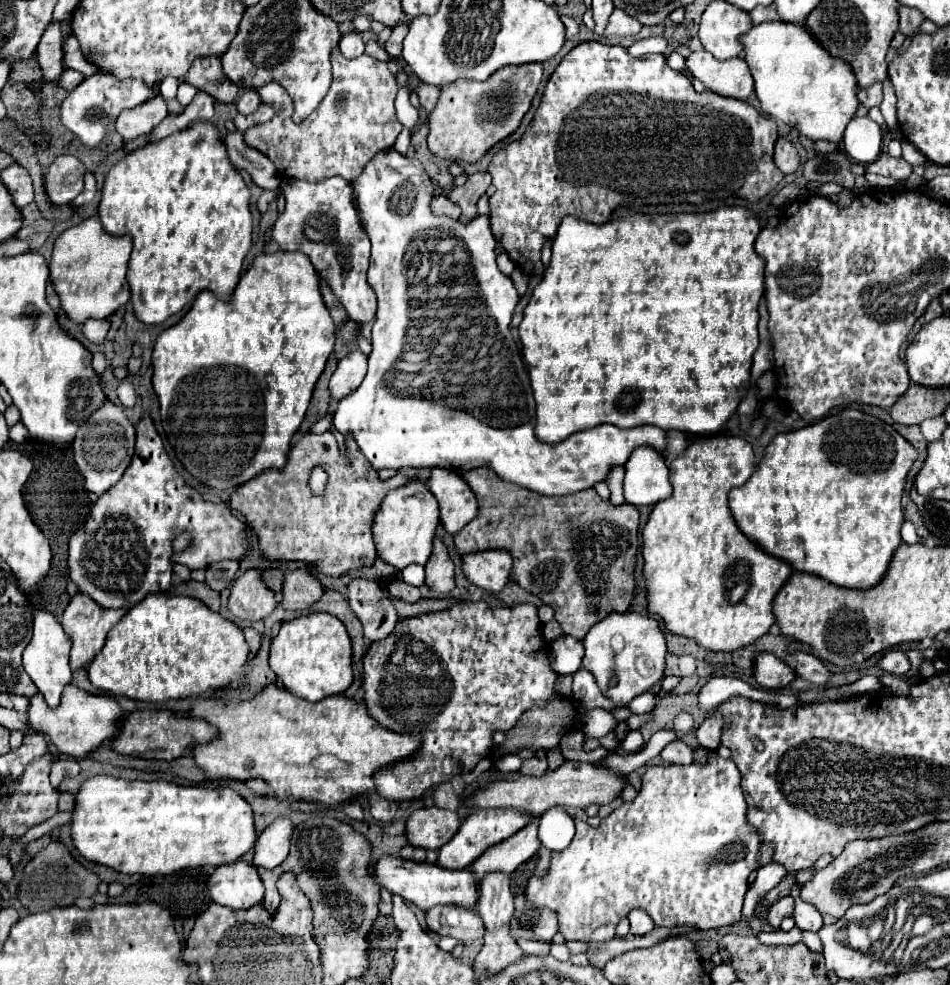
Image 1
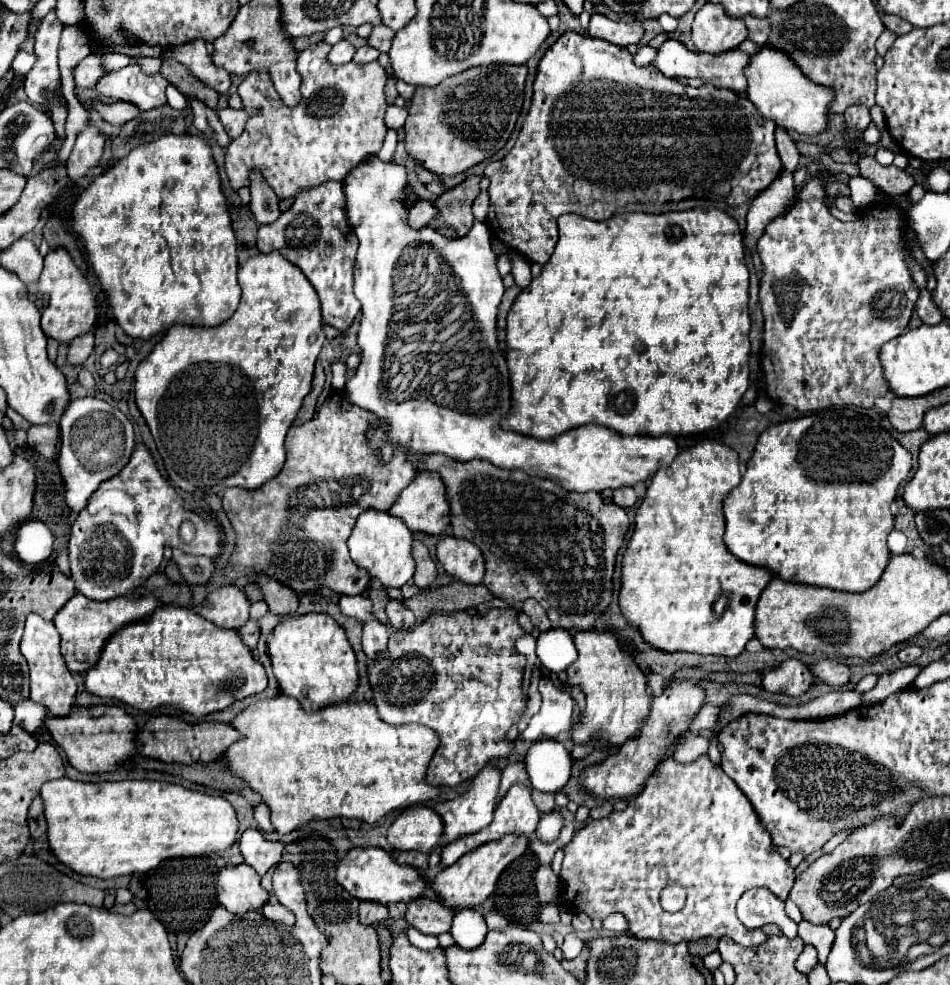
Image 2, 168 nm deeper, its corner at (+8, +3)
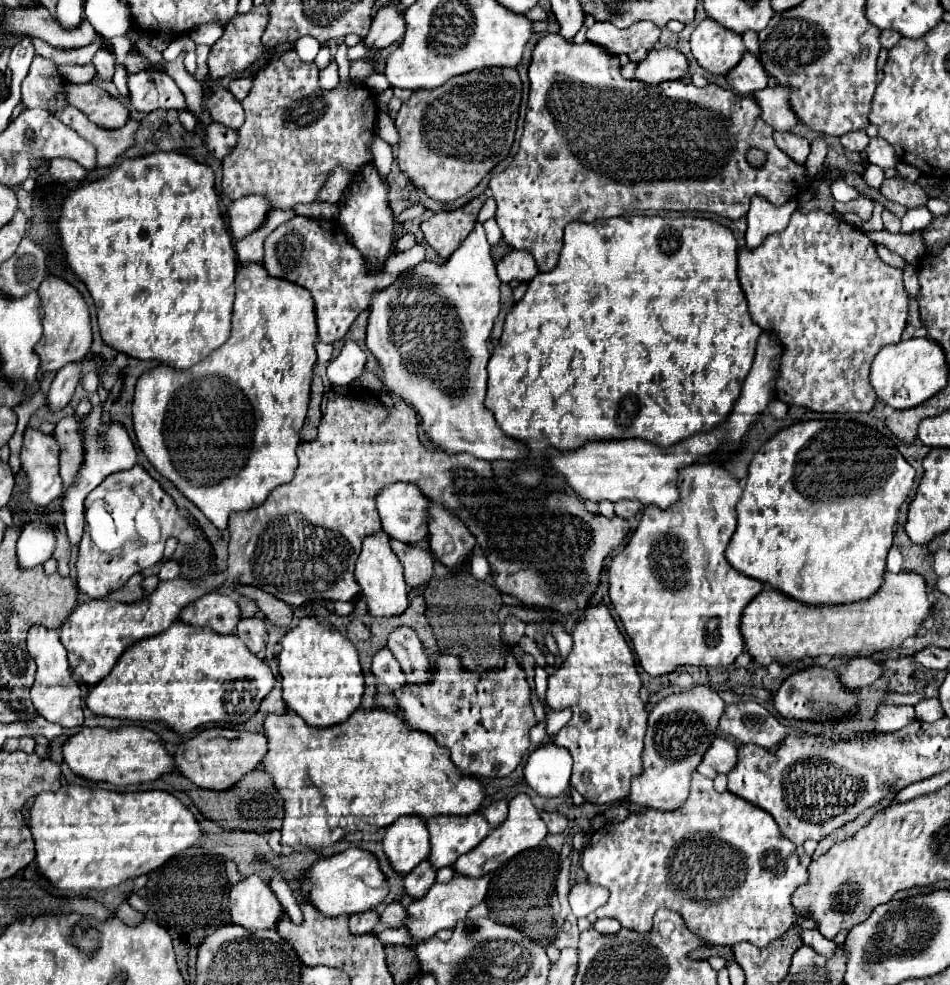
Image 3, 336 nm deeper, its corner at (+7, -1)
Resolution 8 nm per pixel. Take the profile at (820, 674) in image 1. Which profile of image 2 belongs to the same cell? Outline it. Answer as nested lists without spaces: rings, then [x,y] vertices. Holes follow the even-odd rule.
[[[820,660],[816,664],[810,664],[810,672],[814,678],[822,680],[828,686],[844,686],[850,680],[850,668],[834,660]]]

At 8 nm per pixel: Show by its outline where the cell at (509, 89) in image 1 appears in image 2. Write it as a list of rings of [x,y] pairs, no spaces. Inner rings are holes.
[[[490,64],[446,78],[438,86],[416,88],[406,118],[406,150],[438,176],[460,174],[496,154],[510,138],[524,102],[526,66]]]

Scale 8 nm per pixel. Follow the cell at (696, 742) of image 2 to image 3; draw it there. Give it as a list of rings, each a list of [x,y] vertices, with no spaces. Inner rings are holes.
[[[721,736],[715,738],[711,744],[711,750],[707,750],[703,762],[699,764],[699,774],[707,778],[715,778],[717,774],[729,774],[737,766],[737,744],[731,740],[725,740]]]

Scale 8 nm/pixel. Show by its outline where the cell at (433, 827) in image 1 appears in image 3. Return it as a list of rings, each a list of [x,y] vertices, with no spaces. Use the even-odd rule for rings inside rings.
[[[399,818],[387,828],[381,846],[393,870],[405,876],[429,854],[427,826],[421,818]]]

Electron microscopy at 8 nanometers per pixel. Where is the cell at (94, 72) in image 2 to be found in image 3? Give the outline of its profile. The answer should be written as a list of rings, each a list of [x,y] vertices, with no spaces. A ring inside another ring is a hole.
[[[107,48],[97,50],[97,54],[93,56],[93,64],[97,68],[97,76],[103,80],[111,80],[113,72],[115,72],[115,54],[109,52]]]

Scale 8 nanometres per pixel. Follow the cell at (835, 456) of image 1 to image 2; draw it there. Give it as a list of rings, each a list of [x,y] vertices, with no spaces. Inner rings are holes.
[[[840,408],[840,410],[828,410],[828,412],[816,412],[810,416],[802,416],[796,420],[788,420],[776,426],[770,426],[764,430],[758,438],[756,450],[752,458],[748,460],[748,470],[742,476],[742,482],[730,490],[730,494],[724,498],[724,518],[726,518],[726,532],[724,532],[724,542],[734,556],[738,556],[746,564],[756,564],[762,568],[772,570],[774,574],[782,576],[784,580],[800,582],[800,584],[812,584],[812,586],[822,586],[822,588],[834,588],[834,590],[844,590],[844,592],[864,592],[872,588],[888,560],[890,560],[890,550],[886,546],[888,534],[894,530],[894,518],[890,512],[890,504],[896,498],[898,486],[908,478],[912,468],[912,458],[910,452],[892,438],[888,430],[884,430],[878,422],[872,418],[854,412],[852,408]]]

